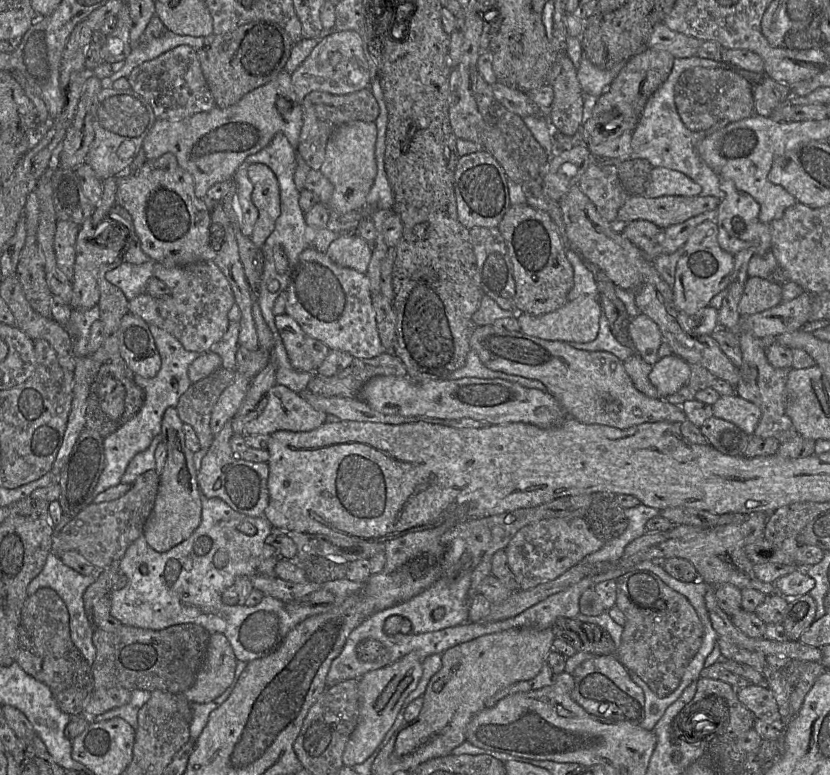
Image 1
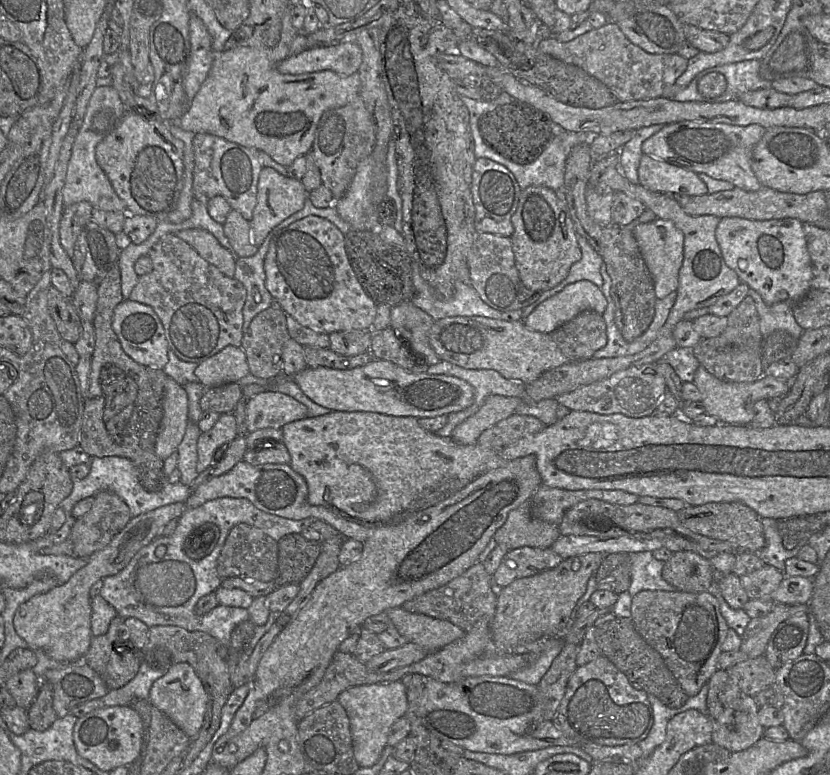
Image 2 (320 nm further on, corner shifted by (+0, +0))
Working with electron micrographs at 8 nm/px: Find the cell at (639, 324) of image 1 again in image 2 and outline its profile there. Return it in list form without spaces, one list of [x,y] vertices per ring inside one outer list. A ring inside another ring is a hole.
[[[701,365],[695,372],[693,382],[703,395],[702,403],[706,413],[717,418],[721,424],[727,425],[750,425],[754,418],[754,405],[757,401],[764,399],[777,402],[788,392],[791,385],[791,381],[767,375],[750,383],[725,382],[708,373]]]

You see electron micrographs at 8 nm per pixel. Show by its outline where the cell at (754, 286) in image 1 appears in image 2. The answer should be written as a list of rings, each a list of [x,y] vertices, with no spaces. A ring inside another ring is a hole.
[[[751,296],[744,300],[727,317],[725,331],[716,338],[702,339],[692,352],[704,369],[725,382],[750,383],[763,377],[766,361],[763,359],[763,336],[759,316]]]

